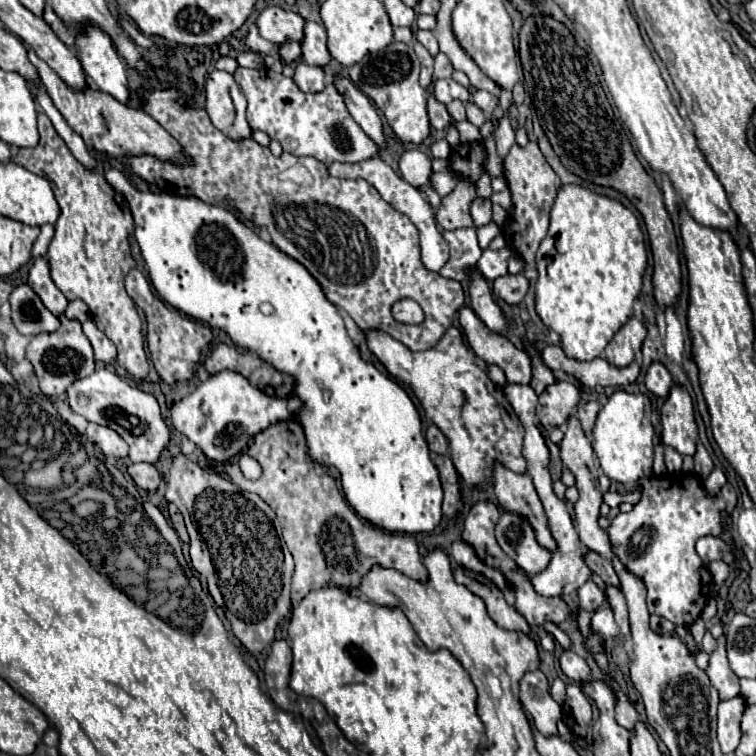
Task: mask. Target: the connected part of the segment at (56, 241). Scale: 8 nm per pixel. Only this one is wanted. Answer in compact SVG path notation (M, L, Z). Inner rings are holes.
M39 113L41 141L33 149L19 149L15 163L51 181L61 215L55 223L55 237L49 245L51 279L73 301L81 299L89 307L95 325L115 343L117 363L133 377L147 379L149 363L143 349L141 319L131 297L125 293L125 273L135 267L129 247L129 233L133 231L133 217L127 205L121 205L117 191L105 181L103 167L87 171L59 139L49 117Z

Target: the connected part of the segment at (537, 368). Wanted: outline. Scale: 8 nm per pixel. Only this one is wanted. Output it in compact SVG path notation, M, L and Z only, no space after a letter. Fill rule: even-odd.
M531 351L531 359L533 359L533 379L531 379L531 387L535 389L535 393L543 393L547 385L555 383L555 377L551 373L549 367L545 367L537 355L537 351Z

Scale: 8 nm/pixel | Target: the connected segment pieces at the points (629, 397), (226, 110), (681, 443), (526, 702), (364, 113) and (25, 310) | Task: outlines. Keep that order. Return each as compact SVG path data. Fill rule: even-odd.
M615 391L599 411L593 427L593 451L603 473L617 483L637 483L641 477L649 477L653 465L653 435L649 397Z
M213 71L205 83L205 97L207 97L207 103L205 103L205 109L207 109L207 115L211 119L211 123L223 133L227 135L229 139L249 139L253 135L247 119L245 119L245 109L247 109L247 101L241 93L241 89L237 87L235 79L225 73L225 71Z
M673 385L663 409L661 409L661 425L663 425L663 445L673 447L681 455L695 455L699 445L699 429L695 423L695 411L689 393Z
M539 669L527 671L519 681L519 699L525 711L531 713L537 731L543 735L557 733L557 721L561 719L561 705L549 695L549 681Z
M335 75L335 77L333 77L333 83L335 83L335 89L343 95L345 103L347 103L347 109L351 111L351 117L359 123L359 127L361 127L377 145L385 147L387 141L385 141L383 127L381 127L381 117L377 115L373 103L351 83L351 79Z
M29 285L15 287L9 303L13 311L13 325L21 335L37 335L43 331L51 333L59 329L59 319L47 311L47 307Z

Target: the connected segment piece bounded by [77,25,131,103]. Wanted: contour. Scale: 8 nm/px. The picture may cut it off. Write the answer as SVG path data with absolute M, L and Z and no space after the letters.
M89 25L77 35L79 61L91 79L93 89L109 93L119 103L129 103L131 91L127 81L127 67L119 59L109 35L99 27Z

